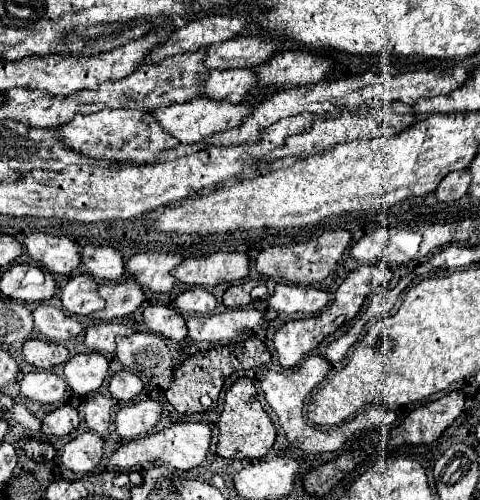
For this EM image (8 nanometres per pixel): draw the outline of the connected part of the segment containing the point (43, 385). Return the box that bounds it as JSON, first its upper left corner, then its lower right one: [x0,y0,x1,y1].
[21,371,67,403]

